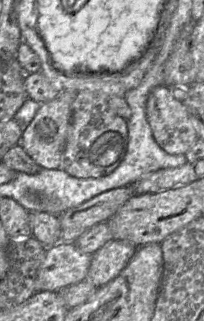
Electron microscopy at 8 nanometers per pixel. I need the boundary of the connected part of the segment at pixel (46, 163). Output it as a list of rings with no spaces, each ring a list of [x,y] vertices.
[[[57,96],[50,102],[42,103],[32,121],[25,127],[20,145],[41,168],[60,169],[71,116],[71,104]]]

